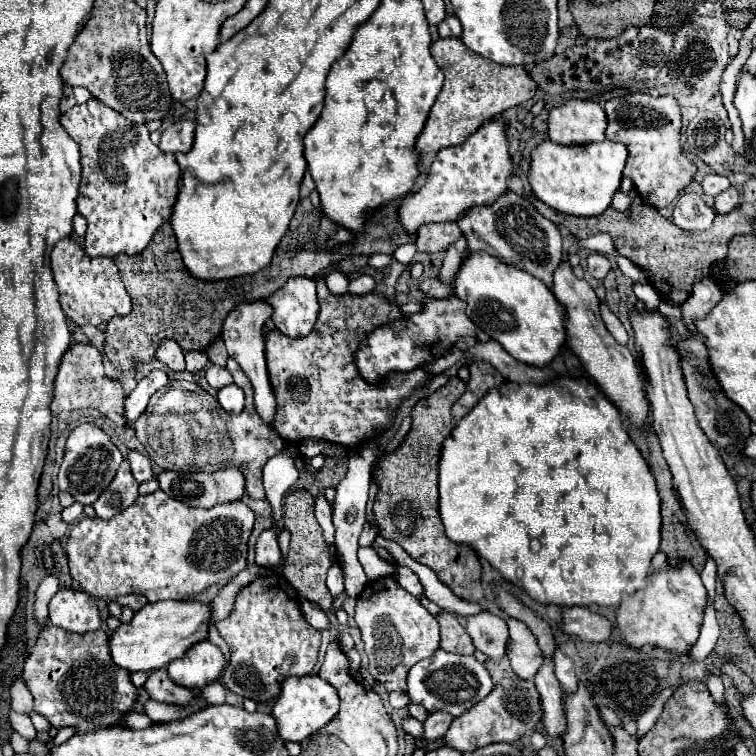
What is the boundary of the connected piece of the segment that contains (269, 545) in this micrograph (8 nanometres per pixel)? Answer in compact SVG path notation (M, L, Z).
M269 528L269 530L263 530L259 536L257 536L257 544L255 544L255 562L259 566L265 566L265 568L273 568L277 566L281 560L281 550L279 550L279 544L277 544L277 534Z

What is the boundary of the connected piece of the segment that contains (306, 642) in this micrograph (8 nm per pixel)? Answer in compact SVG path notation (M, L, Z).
M281 574L257 578L235 596L235 606L225 620L215 626L231 648L231 664L225 670L225 688L255 702L277 698L281 684L289 676L307 676L317 664L321 632L303 616L295 588Z

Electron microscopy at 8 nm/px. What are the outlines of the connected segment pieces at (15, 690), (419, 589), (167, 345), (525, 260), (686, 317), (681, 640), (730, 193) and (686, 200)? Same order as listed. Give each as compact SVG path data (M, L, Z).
M17 678L11 688L9 688L9 694L11 694L11 708L15 712L23 712L23 714L29 714L33 710L33 696L29 692L29 688L25 686L23 678Z
M399 566L397 568L397 582L407 590L407 592L411 592L413 596L423 596L423 584L419 582L419 578L417 578L417 574L411 570L411 568L407 568L407 566Z
M163 340L163 344L157 348L155 358L159 362L163 362L169 370L173 372L181 372L185 370L185 356L183 350L179 348L179 344L175 344L173 340Z
M507 192L493 204L467 210L457 220L457 224L467 238L467 252L487 252L507 266L529 272L551 288L553 272L561 262L561 234L551 220L535 212L535 206L529 200L523 200L523 196L519 194Z
M705 278L693 286L691 296L681 304L683 322L693 336L699 336L699 330L695 328L693 322L707 316L713 310L713 306L719 304L721 298L723 298L723 288L713 278Z
M679 560L675 566L667 566L665 570L649 574L647 588L621 602L621 606L617 608L615 624L623 641L636 649L649 644L683 656L689 654L689 650L697 642L705 602L707 594L701 576L695 572L689 560Z
M731 186L729 190L721 192L721 196L715 198L715 208L717 208L717 212L725 214L725 212L731 212L737 206L737 202L739 202L739 192Z
M681 194L675 202L671 222L681 230L707 230L715 218L715 210L709 208L697 194Z

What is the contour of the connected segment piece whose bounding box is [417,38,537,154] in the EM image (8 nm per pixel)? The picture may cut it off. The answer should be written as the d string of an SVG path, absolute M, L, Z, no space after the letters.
M439 38L431 44L431 54L445 74L443 88L431 108L425 130L417 140L421 154L439 152L447 146L463 144L473 132L477 132L483 122L495 118L497 114L523 104L533 98L537 84L523 66L499 66L471 50L459 38Z

